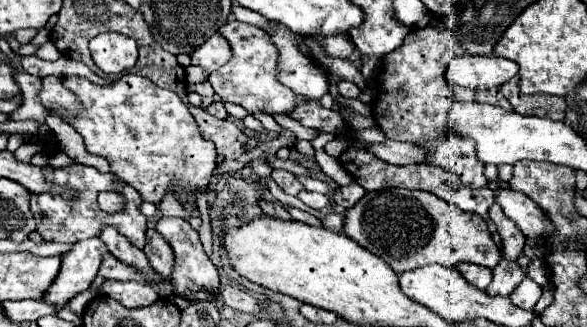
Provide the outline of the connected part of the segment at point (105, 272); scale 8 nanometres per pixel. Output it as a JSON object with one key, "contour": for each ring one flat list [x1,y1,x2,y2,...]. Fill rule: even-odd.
{"contour":[[107,254,107,258,103,258,103,266,101,266,99,274,103,278,107,278,107,280,135,280,135,282,145,284,145,286,151,286,151,288,171,286,173,288,173,294,177,296,177,290,175,290,175,286,173,286,173,282,171,282,169,276,159,276,157,282,151,282,151,280,145,278,145,274,137,266,119,262,117,258,113,258,113,254]]}

